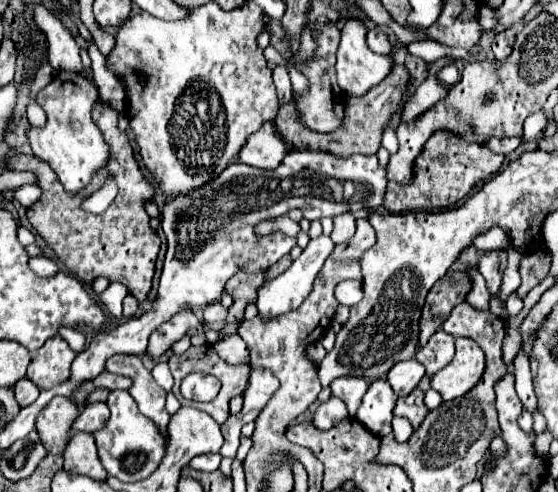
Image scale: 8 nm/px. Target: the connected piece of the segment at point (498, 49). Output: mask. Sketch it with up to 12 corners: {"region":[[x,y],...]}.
{"region":[[517,29],[495,35],[493,53],[503,61],[511,55]]}

